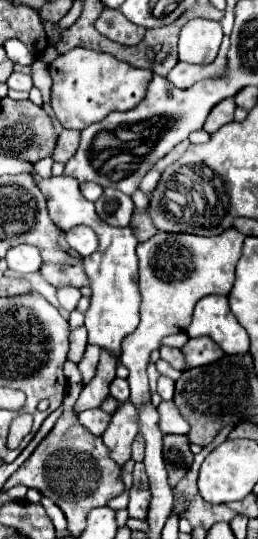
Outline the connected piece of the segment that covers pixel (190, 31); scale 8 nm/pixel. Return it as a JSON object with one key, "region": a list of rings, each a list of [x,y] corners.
{"region":[[[194,18],[180,30],[178,56],[188,64],[210,64],[222,42],[222,26],[216,20]]]}

